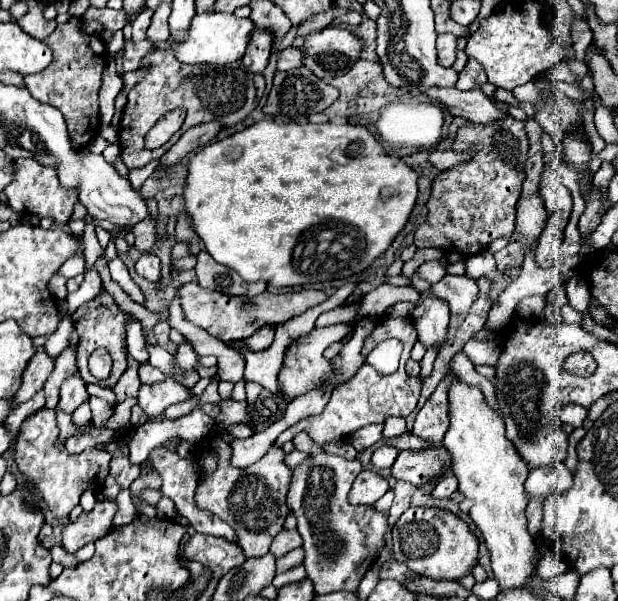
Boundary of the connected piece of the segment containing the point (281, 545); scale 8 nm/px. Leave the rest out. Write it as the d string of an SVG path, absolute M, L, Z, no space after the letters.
M283 529L283 531L273 539L273 543L271 543L271 553L273 553L275 557L283 557L285 553L301 547L301 543L303 543L303 541L301 541L301 535L299 535L297 531L287 531L287 529Z

